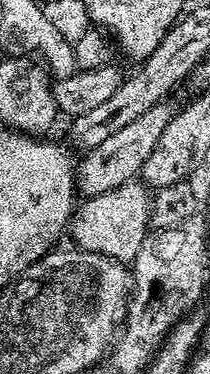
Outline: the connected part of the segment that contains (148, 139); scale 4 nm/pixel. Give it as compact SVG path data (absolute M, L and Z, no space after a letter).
M168 101L155 103L141 116L130 121L129 125L124 125L113 136L106 137L101 145L89 148L83 154L85 156L81 163L79 160L76 167L77 192L83 198L100 196L139 176L147 157L154 151L154 147L158 143L158 137L162 137L162 129L166 129L166 125L170 125L174 114L174 108L170 104L171 102Z

